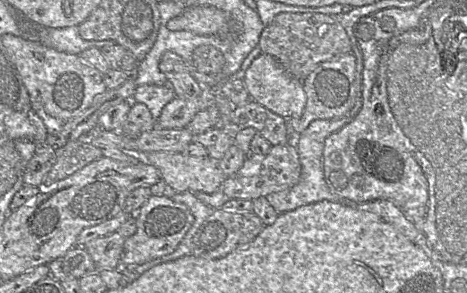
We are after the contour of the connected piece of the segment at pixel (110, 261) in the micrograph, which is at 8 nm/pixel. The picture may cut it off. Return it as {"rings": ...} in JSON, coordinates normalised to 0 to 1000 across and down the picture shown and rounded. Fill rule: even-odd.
{"rings":[[[253,792],[206,812],[180,836],[210,922],[248,918],[259,891],[268,809]]]}

